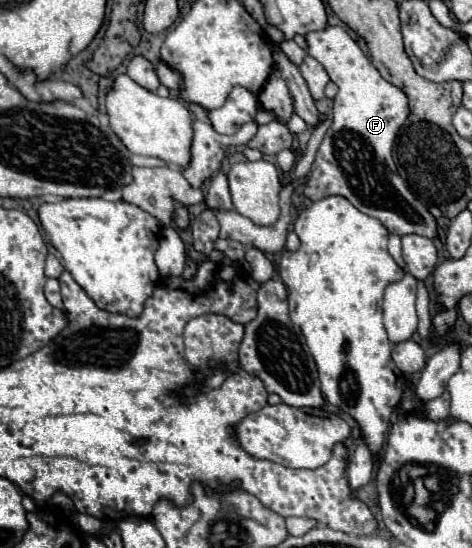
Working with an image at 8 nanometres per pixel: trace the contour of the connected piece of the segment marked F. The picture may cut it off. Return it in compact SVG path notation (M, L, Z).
M326 27L322 31L308 33L306 41L308 55L324 65L340 91L334 97L334 123L326 131L316 161L306 177L304 195L310 201L318 201L328 195L342 195L358 211L380 219L390 233L416 233L436 239L434 215L408 191L406 183L396 173L396 163L392 159L394 139L408 115L406 93L382 79L378 69L372 67L368 57L342 27Z

